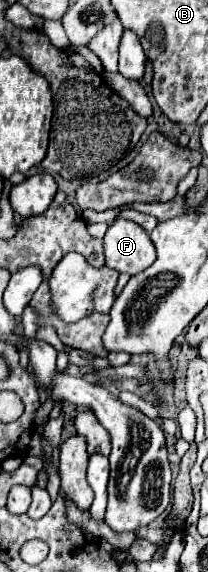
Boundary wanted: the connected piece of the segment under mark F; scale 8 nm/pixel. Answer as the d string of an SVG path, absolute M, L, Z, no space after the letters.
M117 219L103 237L105 265L127 275L137 275L155 261L149 233L127 219Z

